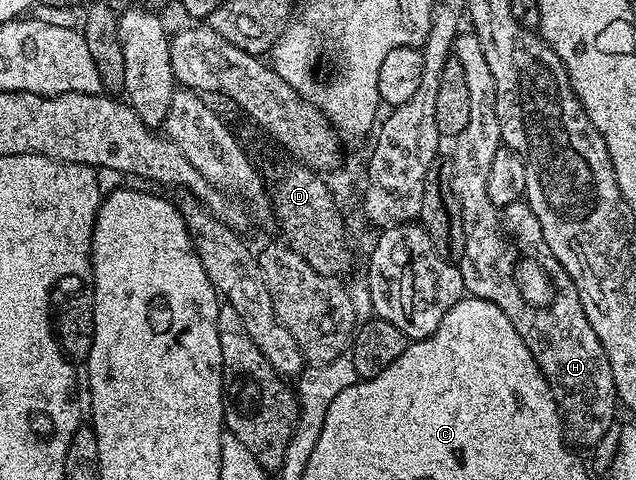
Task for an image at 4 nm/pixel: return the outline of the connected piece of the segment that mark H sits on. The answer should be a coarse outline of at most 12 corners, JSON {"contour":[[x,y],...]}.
{"contour":[[453,41],[471,116],[452,138],[466,294],[511,319],[570,446],[619,402],[611,363],[539,219],[487,195],[495,75]]}

